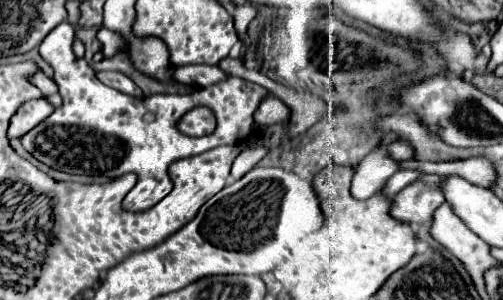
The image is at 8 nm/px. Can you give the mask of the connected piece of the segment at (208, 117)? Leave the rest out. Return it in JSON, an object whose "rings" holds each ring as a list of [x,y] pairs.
{"rings":[[[194,109],[188,111],[180,121],[178,121],[178,131],[184,135],[208,135],[216,127],[216,119],[212,111],[208,109]]]}

